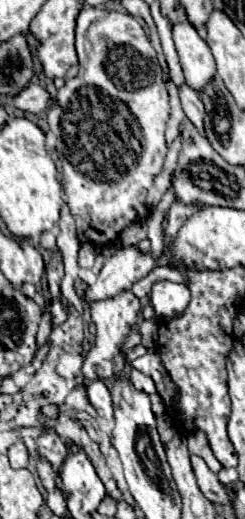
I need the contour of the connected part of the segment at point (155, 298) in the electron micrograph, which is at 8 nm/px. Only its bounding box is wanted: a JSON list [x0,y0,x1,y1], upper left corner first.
[151,282,191,320]

